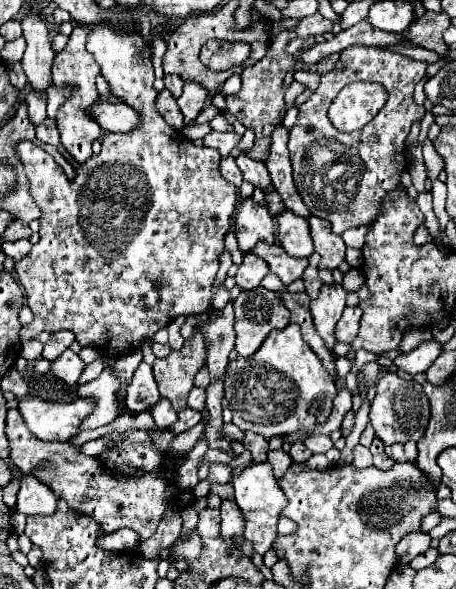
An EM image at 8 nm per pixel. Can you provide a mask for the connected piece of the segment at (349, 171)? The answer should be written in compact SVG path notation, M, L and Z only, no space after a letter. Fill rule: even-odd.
M350 45L340 51L334 69L320 77L320 85L312 97L300 105L288 141L294 183L310 213L332 223L332 233L342 235L350 227L370 225L386 193L400 185L400 173L408 165L408 153L404 151L406 137L410 127L426 115L426 109L418 107L412 99L414 87L422 81L424 73L426 63L422 61L382 47ZM352 81L382 83L388 89L388 101L364 129L342 133L334 129L328 119L328 103L332 103L340 89ZM328 155L332 155L332 161L328 161Z

